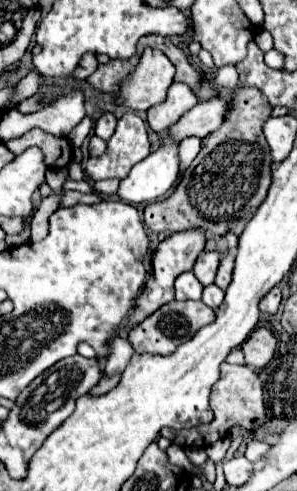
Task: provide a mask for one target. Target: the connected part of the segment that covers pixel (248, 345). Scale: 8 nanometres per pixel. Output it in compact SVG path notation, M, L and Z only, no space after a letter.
M257 328L243 344L241 350L245 354L245 364L253 366L253 368L263 368L275 352L277 346L277 338L273 336L273 332L269 328Z

